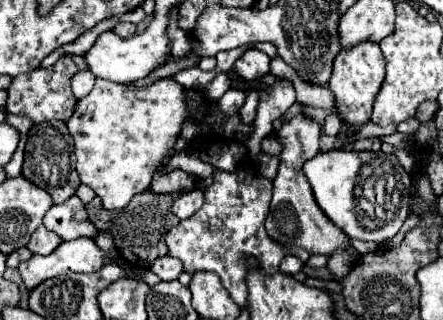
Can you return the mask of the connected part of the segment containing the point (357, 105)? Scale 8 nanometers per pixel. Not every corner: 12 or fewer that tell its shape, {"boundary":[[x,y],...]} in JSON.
{"boundary":[[378,44],[340,50],[328,88],[350,128],[370,120],[384,82]]}

